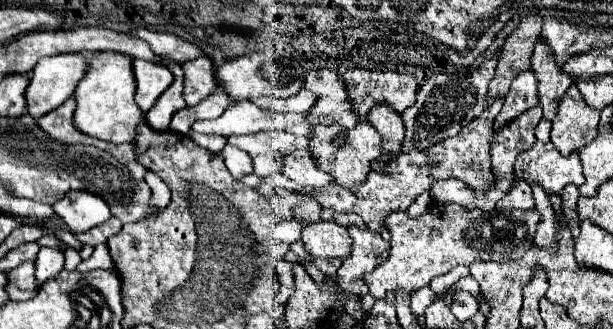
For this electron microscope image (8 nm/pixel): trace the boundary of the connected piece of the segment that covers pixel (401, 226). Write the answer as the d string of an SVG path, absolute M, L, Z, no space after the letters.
M432 205L420 219L410 219L406 213L390 213L385 219L391 234L388 259L364 277L370 295L382 299L386 291L416 291L430 285L436 275L444 275L458 265L474 261L510 261L520 259L532 247L538 211L480 211L464 209L460 205Z

